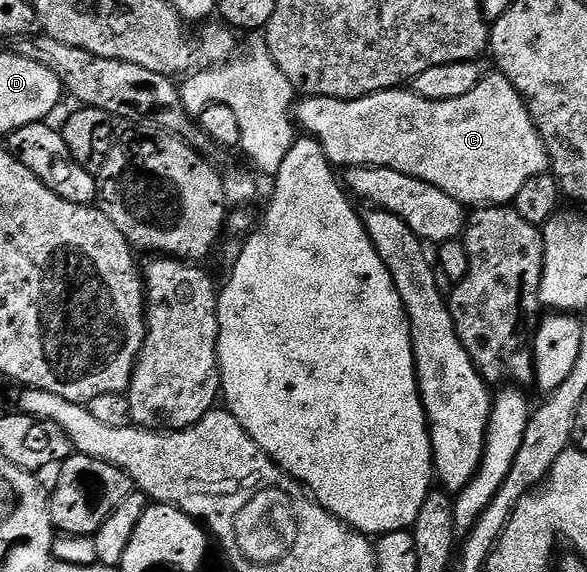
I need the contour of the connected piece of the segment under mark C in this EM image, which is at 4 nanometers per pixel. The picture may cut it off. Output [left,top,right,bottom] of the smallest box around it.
[294,71,550,207]

